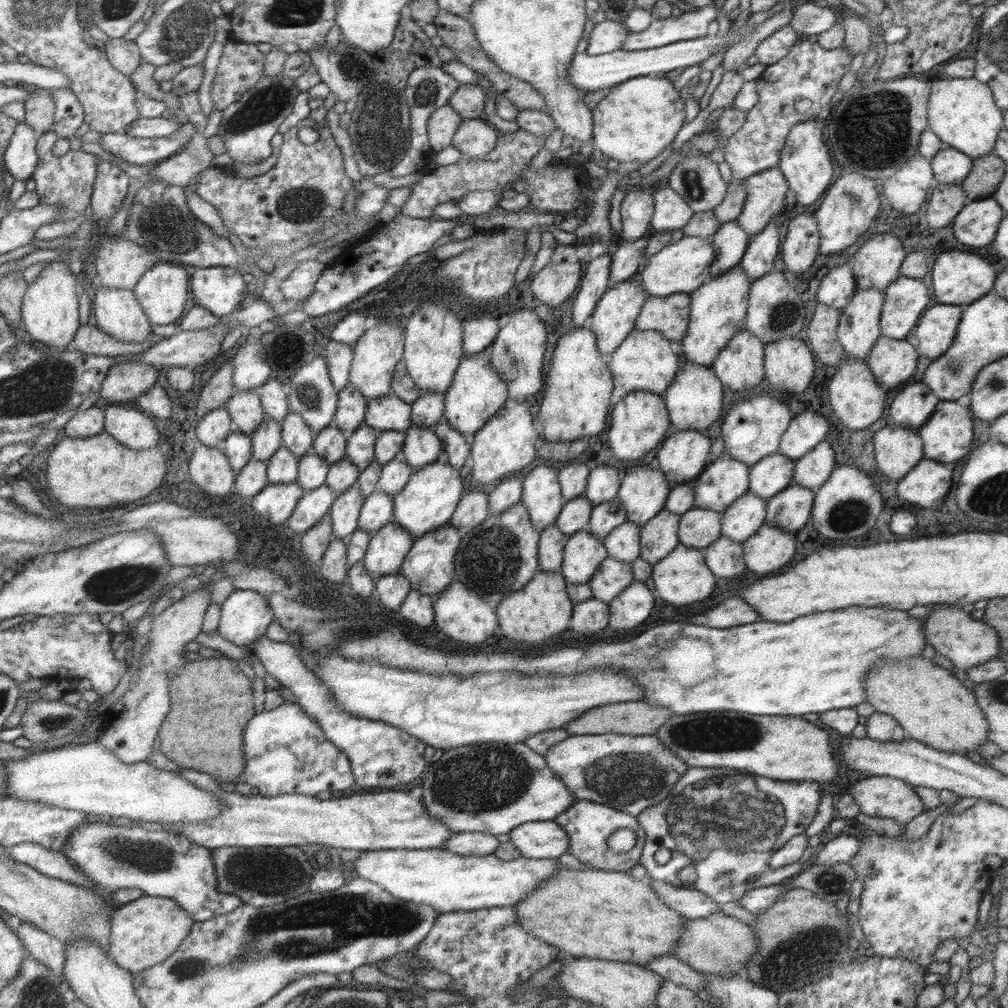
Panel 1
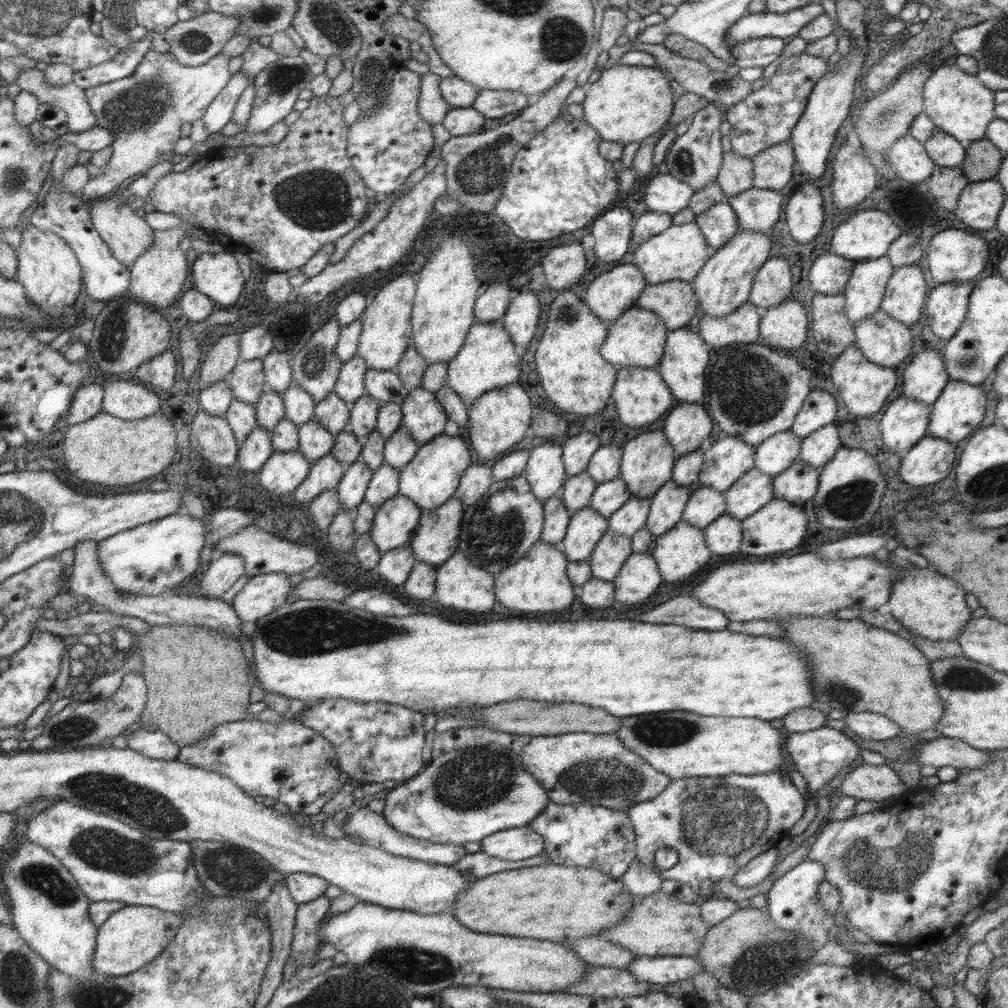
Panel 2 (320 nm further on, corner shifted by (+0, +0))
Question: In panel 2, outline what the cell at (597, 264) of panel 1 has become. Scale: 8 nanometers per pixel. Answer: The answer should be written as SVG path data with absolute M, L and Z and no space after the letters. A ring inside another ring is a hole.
M607 208L602 215L598 215L592 222L591 231L594 238L594 255L597 257L597 266L601 268L603 264L609 264L610 262L617 262L619 258L627 252L627 246L629 246L629 239L632 235L631 226L631 212L627 208L613 208L609 210Z

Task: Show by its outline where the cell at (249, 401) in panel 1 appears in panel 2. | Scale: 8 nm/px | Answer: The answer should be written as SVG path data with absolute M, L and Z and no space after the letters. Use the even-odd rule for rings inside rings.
M241 360L225 377L225 382L235 400L257 406L259 396L265 391L264 375L260 360Z

